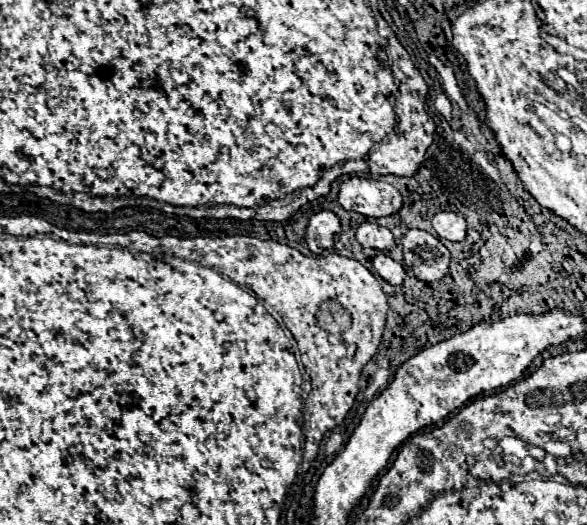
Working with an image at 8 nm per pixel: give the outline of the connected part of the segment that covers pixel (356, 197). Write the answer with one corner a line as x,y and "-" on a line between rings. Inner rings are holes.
350,176
340,184
338,202
346,210
380,218
396,214
402,206
402,196
388,182
364,176

